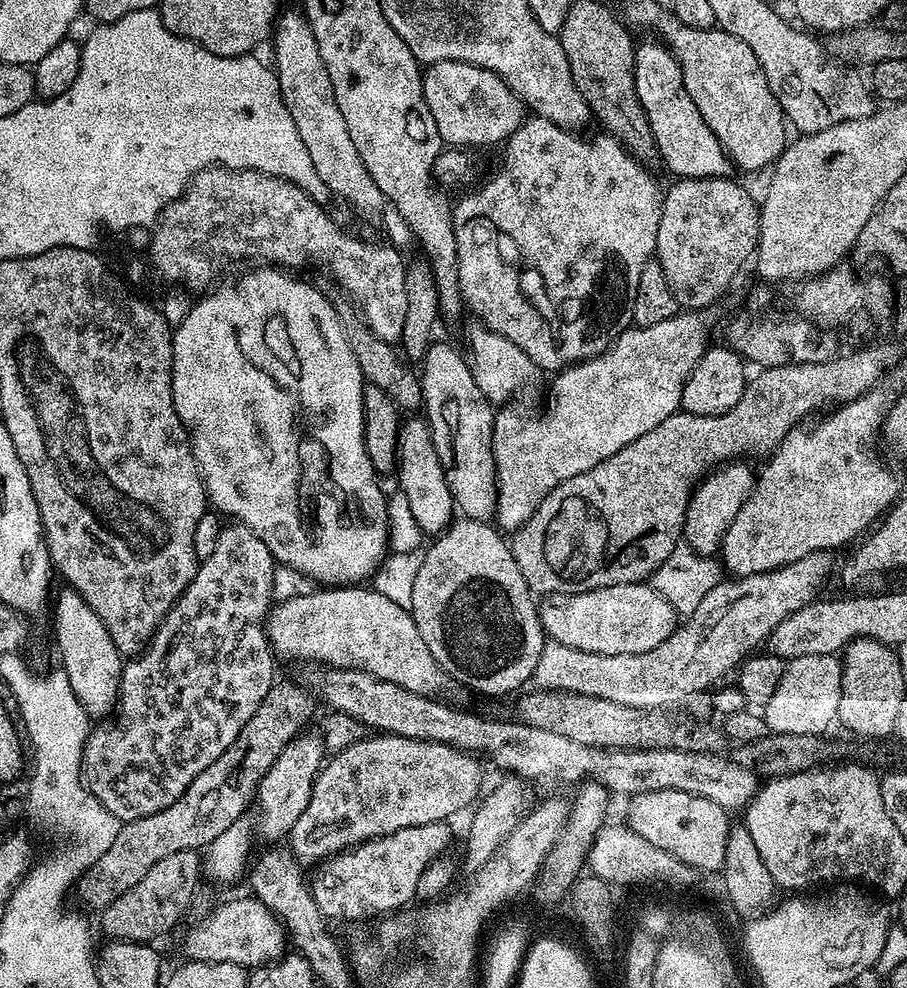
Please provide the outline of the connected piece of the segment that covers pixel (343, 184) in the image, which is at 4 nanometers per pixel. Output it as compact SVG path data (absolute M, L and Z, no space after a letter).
M284 10L279 13L271 44L272 52L276 55L274 71L286 110L290 110L290 118L294 118L294 124L310 150L310 158L314 158L314 168L318 170L322 182L326 182L329 193L335 199L337 196L352 204L353 210L360 216L372 213L384 227L388 235L387 243L397 250L404 250L414 240L410 226L406 226L402 214L398 214L388 196L378 190L378 182L370 178L362 158L358 158L358 150L354 150L354 141L350 139L350 130L346 130L342 110L338 110L338 102L334 102L334 86L330 86L330 74L326 74L326 62L322 62L322 54L318 54L318 42L303 11Z

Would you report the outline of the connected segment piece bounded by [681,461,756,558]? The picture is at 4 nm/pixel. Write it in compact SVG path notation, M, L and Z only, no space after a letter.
M741 461L729 462L707 474L693 489L681 532L685 545L696 555L705 558L715 555L723 543L730 522L755 485L755 473Z

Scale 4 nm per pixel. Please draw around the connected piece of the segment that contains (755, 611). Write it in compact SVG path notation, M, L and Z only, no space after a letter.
M815 552L769 572L721 579L695 601L692 617L685 624L683 621L666 642L646 650L646 654L594 654L555 642L545 643L536 666L535 687L606 698L606 702L622 706L661 710L695 692L707 693L723 681L720 679L732 667L733 671L753 655L759 649L756 647L772 635L778 622L817 599L816 591L834 572L830 557L828 552Z

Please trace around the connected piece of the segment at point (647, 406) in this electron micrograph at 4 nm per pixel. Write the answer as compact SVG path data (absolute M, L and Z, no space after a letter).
M680 310L666 318L666 322L654 322L654 326L630 326L602 354L559 369L553 375L556 377L552 380L544 413L523 412L513 406L501 407L496 412L492 449L496 463L494 524L497 529L515 533L554 486L578 474L586 474L586 470L594 470L598 462L606 462L610 454L618 454L622 446L630 446L634 438L642 438L642 434L654 430L658 422L666 422L670 414L681 411L680 399L686 378L690 378L690 370L694 370L698 358L710 347L708 320L704 316L707 315L700 310Z

